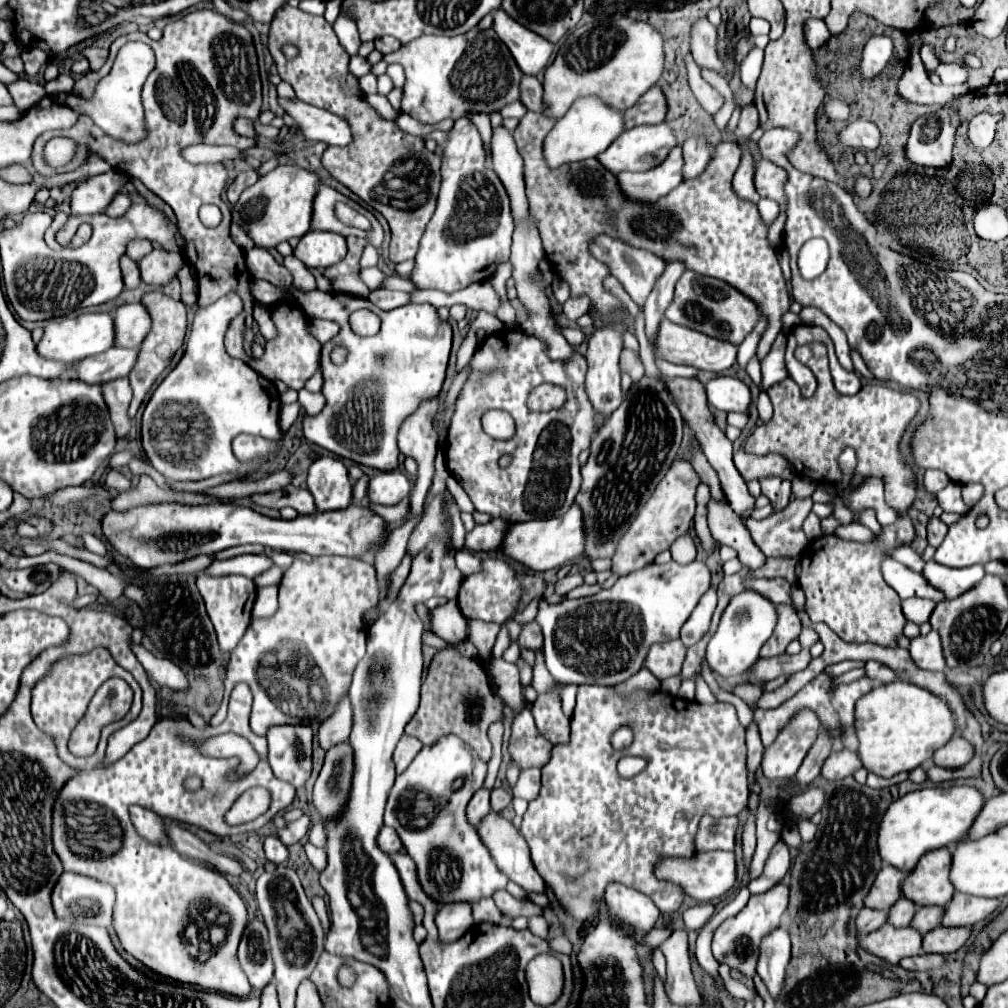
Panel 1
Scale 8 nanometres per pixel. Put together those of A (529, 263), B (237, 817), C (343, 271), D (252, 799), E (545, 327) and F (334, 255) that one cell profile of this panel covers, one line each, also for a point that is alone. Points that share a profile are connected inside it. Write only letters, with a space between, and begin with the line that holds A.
A E
B D
C
F

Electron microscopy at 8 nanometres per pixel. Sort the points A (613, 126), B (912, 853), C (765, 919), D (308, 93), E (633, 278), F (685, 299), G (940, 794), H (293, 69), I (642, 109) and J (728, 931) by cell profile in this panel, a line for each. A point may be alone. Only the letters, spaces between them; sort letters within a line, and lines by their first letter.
A
B G
C J
D H
E
F
I

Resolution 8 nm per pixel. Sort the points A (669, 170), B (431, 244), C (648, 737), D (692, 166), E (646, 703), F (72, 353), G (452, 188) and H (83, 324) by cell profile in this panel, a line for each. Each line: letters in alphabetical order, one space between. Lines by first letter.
A
B G
C E
D
F H

